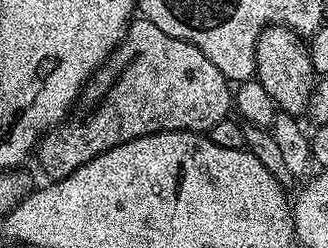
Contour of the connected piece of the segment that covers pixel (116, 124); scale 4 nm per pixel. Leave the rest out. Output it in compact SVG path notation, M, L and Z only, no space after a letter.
M136 19L129 24L120 46L109 53L108 60L93 73L91 81L82 91L75 112L40 138L34 157L40 160L40 169L45 173L45 178L65 177L78 171L82 163L90 163L90 159L102 155L102 151L110 151L142 135L179 129L185 133L204 133L212 129L214 123L229 116L233 96L228 78L218 71L218 67L214 67L214 63L210 63L210 59L206 59L206 55L202 55L202 51L198 51L198 47L182 39L174 39L174 35L166 35L166 31L154 27L154 23Z

